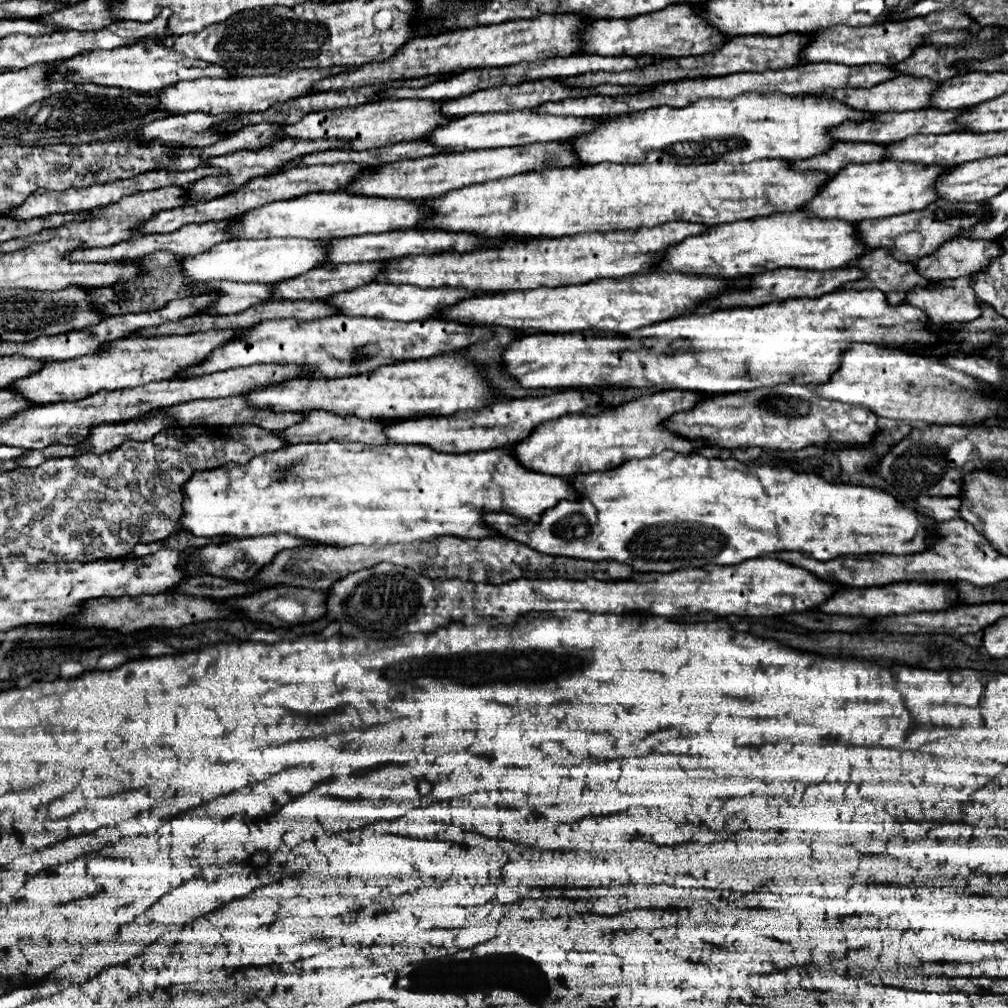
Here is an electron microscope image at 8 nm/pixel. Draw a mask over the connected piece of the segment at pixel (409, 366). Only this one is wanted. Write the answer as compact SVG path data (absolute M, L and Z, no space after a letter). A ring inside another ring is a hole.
M460 353L450 355L438 355L430 359L418 359L408 363L396 363L392 367L380 367L372 371L372 375L354 375L348 379L292 379L292 383L276 383L276 387L260 387L260 391L248 391L242 395L250 407L256 409L268 409L274 413L308 413L316 409L324 409L328 413L340 415L340 417L358 417L368 421L398 421L398 419L418 419L424 415L452 415L456 411L466 409L480 409L484 403L492 397L492 391L484 379L484 375L472 365L472 361L464 359Z

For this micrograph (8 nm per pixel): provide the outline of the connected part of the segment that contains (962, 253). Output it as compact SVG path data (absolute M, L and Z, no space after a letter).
M952 239L952 243L944 243L940 251L934 251L930 257L918 259L914 267L932 281L970 277L988 267L988 261L998 257L1000 245L992 241L974 241L974 239Z

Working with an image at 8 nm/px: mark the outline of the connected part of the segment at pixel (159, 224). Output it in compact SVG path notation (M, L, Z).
M338 163L338 165L294 167L294 169L284 169L284 171L278 171L272 175L256 177L256 179L250 179L248 183L244 183L244 187L240 191L232 191L232 195L222 195L220 199L176 207L172 211L160 211L160 215L156 215L156 219L148 219L148 223L144 223L144 233L172 233L184 225L190 225L192 219L194 219L194 223L228 221L228 219L240 217L242 213L246 213L250 209L262 207L270 201L292 199L292 197L300 197L300 195L308 195L308 193L316 193L316 191L336 191L338 187L344 187L344 183L348 185L348 181L354 179L354 175L360 169L362 169L362 165L356 165L356 163Z

